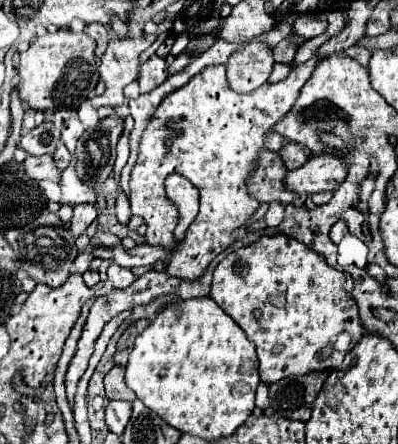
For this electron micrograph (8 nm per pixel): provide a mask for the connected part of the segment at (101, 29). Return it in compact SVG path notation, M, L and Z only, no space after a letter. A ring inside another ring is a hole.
M93 22L93 24L87 24L85 26L85 32L91 36L91 38L95 38L95 42L97 42L97 48L95 48L95 56L97 58L101 58L103 56L103 52L105 52L105 48L107 48L107 44L109 44L109 30L101 24L101 22Z

